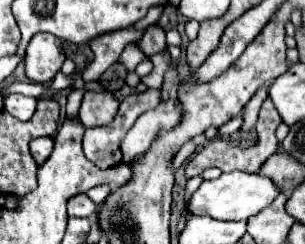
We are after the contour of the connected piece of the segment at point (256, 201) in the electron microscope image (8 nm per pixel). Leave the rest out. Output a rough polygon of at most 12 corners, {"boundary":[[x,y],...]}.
{"boundary":[[228,172],[202,182],[192,214],[248,220],[282,192],[270,178]]}

